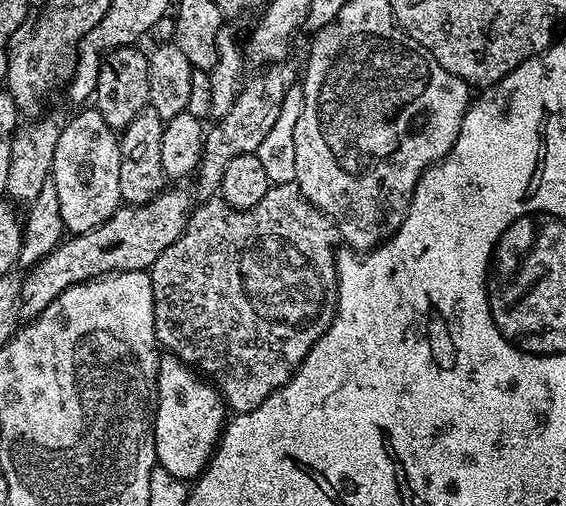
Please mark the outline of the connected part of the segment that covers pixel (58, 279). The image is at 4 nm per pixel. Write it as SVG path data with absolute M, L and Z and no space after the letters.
M184 186L166 189L146 203L130 203L117 208L117 212L103 225L87 233L70 234L58 243L55 250L43 257L34 267L28 268L21 280L19 315L22 320L36 319L37 314L76 283L86 283L110 271L144 271L185 231L191 214L191 195Z

